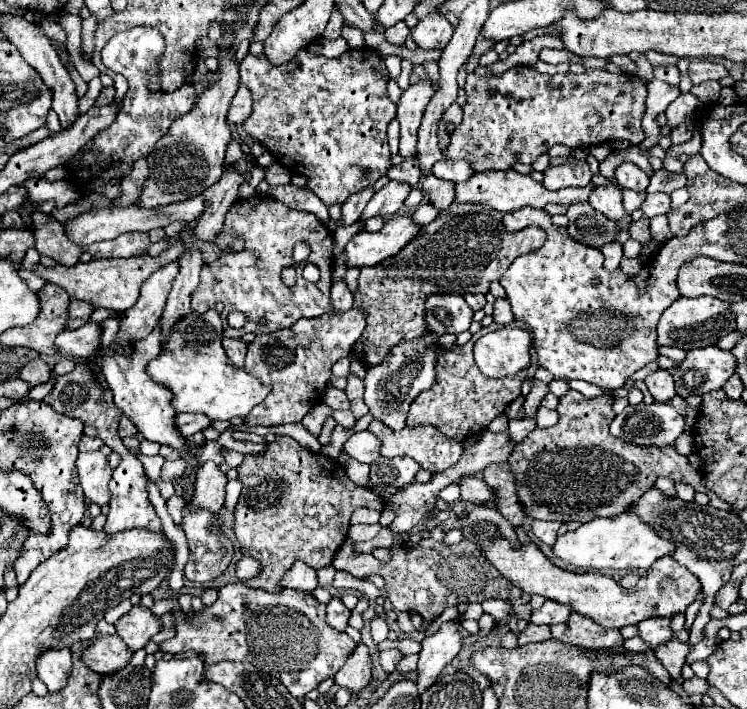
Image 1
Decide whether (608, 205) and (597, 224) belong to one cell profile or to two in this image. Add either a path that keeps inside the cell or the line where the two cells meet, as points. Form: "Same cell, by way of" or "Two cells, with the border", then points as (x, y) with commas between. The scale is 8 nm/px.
Two cells, with the border (588, 203), (594, 210), (601, 212), (606, 218), (609, 218), (616, 224), (616, 241)

